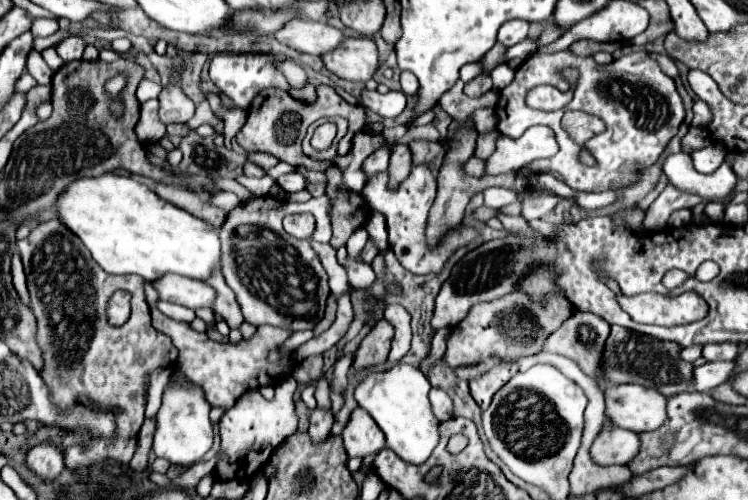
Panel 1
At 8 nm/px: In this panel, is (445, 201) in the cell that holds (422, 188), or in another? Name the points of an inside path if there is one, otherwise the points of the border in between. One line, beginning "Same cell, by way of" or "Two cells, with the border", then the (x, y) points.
Two cells, with the border (437, 177), (437, 196), (427, 221), (427, 243), (435, 246), (442, 242), (442, 238), (445, 238), (447, 233), (457, 230), (458, 226), (461, 226)

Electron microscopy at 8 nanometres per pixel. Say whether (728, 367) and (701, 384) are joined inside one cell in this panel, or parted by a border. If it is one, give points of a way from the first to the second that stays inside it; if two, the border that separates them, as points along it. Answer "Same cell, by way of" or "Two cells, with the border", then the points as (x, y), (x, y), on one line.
Same cell, by way of (714, 378)

